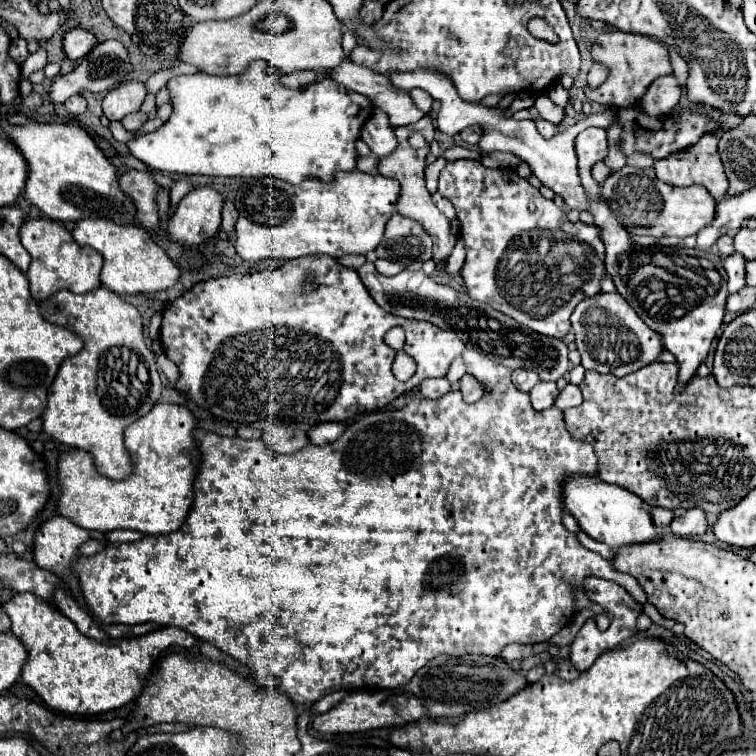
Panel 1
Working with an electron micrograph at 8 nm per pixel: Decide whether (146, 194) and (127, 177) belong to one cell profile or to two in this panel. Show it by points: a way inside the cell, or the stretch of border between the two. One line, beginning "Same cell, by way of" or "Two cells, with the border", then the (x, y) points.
Same cell, by way of (146, 188), (134, 188)

